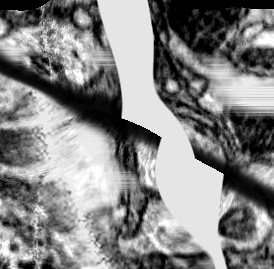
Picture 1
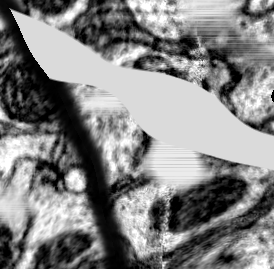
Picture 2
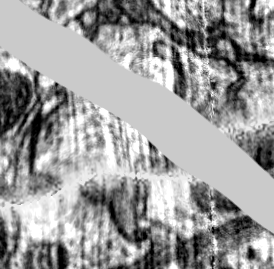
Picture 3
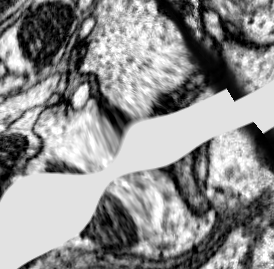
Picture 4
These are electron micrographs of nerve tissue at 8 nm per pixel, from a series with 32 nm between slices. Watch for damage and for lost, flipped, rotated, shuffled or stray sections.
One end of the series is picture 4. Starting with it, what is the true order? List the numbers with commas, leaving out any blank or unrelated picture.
4, 3, 2, 1

